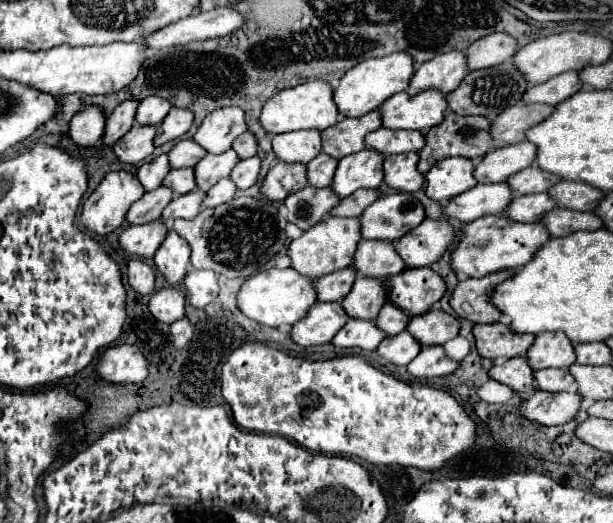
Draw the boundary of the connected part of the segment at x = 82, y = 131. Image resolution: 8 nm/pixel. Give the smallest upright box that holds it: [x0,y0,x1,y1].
[69,106,105,148]

